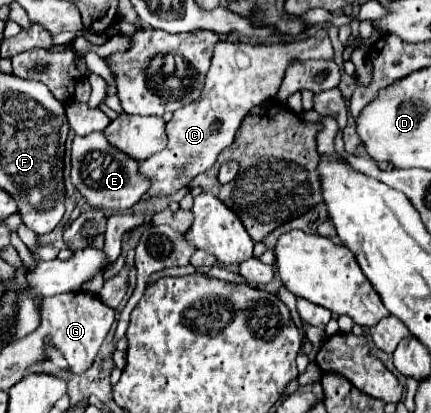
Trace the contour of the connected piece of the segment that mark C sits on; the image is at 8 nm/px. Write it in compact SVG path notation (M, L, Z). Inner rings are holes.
M318 30L312 38L286 44L232 44L224 40L218 42L200 100L174 112L172 120L166 124L168 146L140 164L142 174L152 180L152 186L144 200L174 194L194 176L212 168L218 154L234 142L234 134L240 128L242 118L254 106L260 106L264 100L276 96L290 64L306 62L312 58L332 60L332 54L334 52L326 30Z

